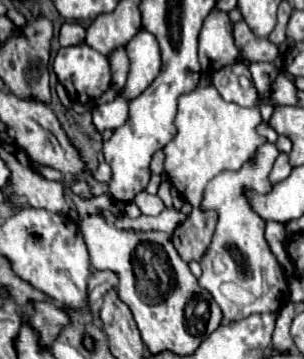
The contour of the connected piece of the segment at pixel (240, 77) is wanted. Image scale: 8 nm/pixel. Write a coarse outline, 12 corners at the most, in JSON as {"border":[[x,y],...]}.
{"border":[[225,66],[211,82],[225,102],[261,102],[245,68]]}

